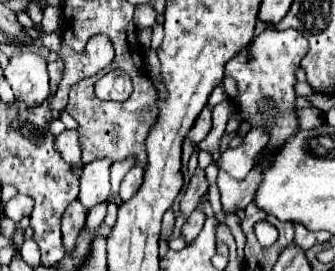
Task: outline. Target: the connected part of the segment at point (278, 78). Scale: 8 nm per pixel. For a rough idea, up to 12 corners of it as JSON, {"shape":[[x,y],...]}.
{"shape":[[266,29],[226,63],[232,103],[270,131],[298,131],[294,73],[308,41]]}

